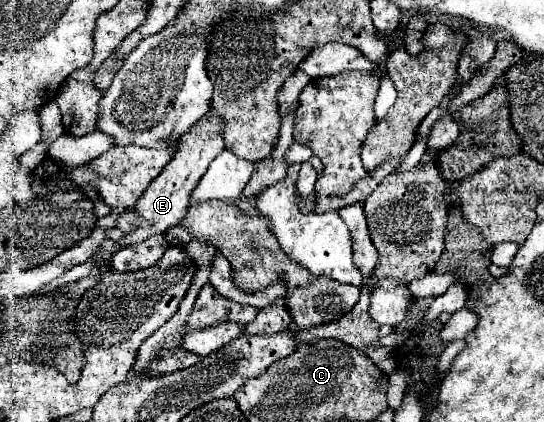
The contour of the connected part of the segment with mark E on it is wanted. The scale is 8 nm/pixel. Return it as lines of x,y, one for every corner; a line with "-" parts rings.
208,112
202,120
198,120
188,134
184,134
176,148
174,148
174,156
172,160
168,162
168,166
162,170
162,174
144,190
142,198
138,198
136,202
136,214
138,218
142,218
140,226
136,228
136,232
130,232
130,234
124,234
122,240
106,240
98,246
96,254
92,258
96,258
100,262
100,266
92,268
90,276
96,276
100,278
102,274
110,272
112,270
112,256
122,250
124,246
128,244
134,244
134,242
142,242
146,240
150,234
156,234
156,232
166,232
170,226
176,226
180,222
180,218
184,216
186,208
188,208
188,198
190,198
190,192
198,186
198,180
202,178
202,174
208,170
210,162
224,150
224,136
222,136
222,118
214,118
214,112

